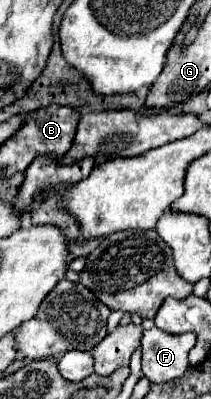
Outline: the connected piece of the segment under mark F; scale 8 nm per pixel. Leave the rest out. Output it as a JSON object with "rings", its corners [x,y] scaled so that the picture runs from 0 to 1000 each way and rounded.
{"rings":[[[749,822],[692,827],[673,842],[673,937],[711,957],[806,957],[863,947],[891,927],[891,882],[919,872],[919,837],[815,842]]]}

